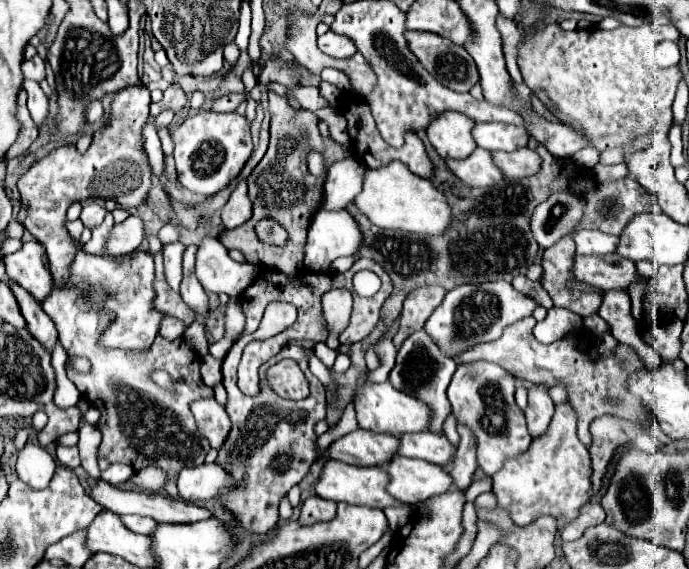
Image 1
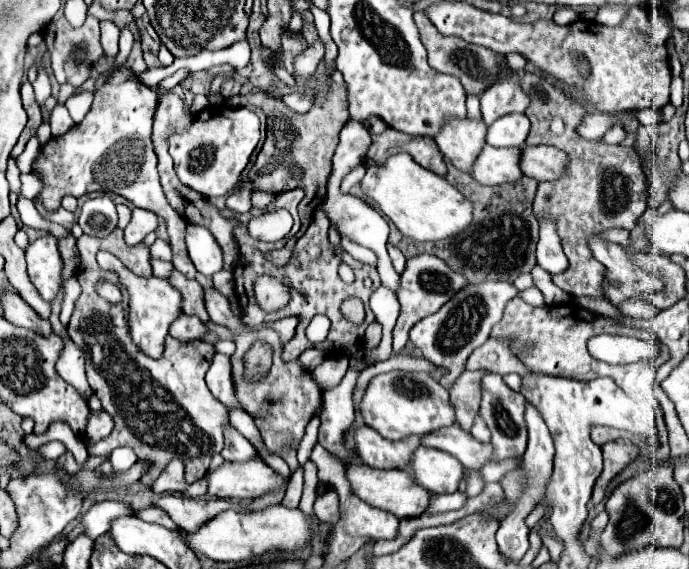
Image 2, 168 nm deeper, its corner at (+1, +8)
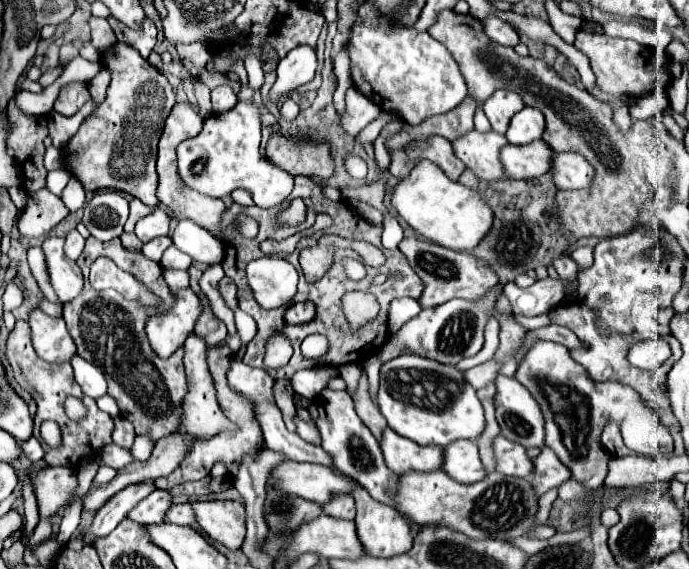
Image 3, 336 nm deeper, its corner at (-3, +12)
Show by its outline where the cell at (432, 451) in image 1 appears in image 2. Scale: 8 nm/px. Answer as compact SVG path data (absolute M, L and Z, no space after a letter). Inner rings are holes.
M460 426L452 428L440 428L436 432L430 432L428 436L420 436L420 442L428 448L444 450L458 458L464 468L476 468L480 470L492 456L492 446L482 444L472 438L472 434L464 432Z

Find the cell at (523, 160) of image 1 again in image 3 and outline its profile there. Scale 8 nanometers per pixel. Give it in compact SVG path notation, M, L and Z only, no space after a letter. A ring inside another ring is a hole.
M560 152L560 154L554 154L552 174L560 190L580 190L592 184L594 168L580 154Z

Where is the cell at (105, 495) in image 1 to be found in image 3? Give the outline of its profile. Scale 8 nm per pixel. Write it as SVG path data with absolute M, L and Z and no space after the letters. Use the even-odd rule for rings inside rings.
M214 500L194 504L196 520L202 530L216 542L224 544L228 550L240 550L244 542L244 520L246 512L240 502Z

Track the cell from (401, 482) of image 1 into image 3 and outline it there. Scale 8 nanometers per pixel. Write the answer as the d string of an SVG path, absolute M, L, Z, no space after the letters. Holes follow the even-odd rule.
M456 440L444 448L444 472L462 484L472 484L486 478L486 470L478 456L478 446L472 440Z

